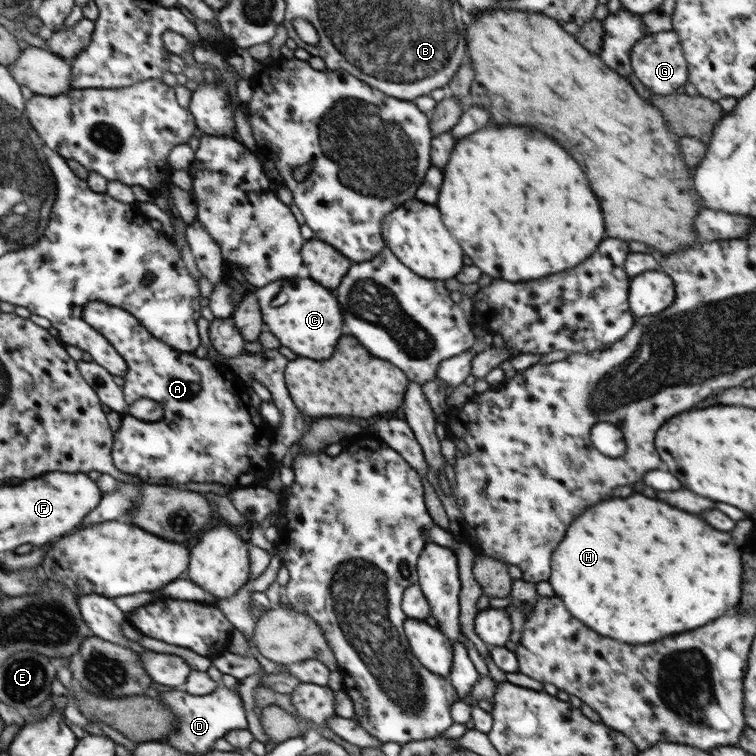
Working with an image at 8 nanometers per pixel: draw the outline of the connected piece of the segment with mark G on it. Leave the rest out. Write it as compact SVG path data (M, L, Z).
M674 31L658 32L648 35L634 43L630 49L630 60L633 73L653 93L667 96L672 92L682 91L688 83L688 63L680 45L680 38Z

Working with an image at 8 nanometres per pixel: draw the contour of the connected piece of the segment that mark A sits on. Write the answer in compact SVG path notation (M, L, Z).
M93 301L85 307L84 317L102 336L109 340L110 344L114 346L121 353L121 356L129 364L129 372L123 377L124 385L122 386L125 401L131 405L136 400L146 397L150 400L156 400L162 404L164 408L164 414L162 419L158 421L144 421L135 418L129 413L122 414L121 427L117 430L117 442L113 447L114 465L117 470L128 475L134 475L134 477L140 477L143 481L143 485L158 485L158 486L170 486L172 483L180 483L180 485L188 482L195 483L210 483L218 484L229 490L255 488L261 487L261 483L268 481L270 475L273 474L273 469L280 463L271 454L271 447L275 444L276 430L275 426L269 426L262 414L254 407L254 392L251 392L251 387L248 383L243 382L238 375L233 374L230 368L226 366L226 363L219 363L214 356L210 356L206 359L200 359L193 352L180 352L170 347L170 345L164 343L164 341L154 337L146 327L142 326L141 321L133 315L133 313L126 312L126 309L115 307L114 305L106 304L100 301Z

